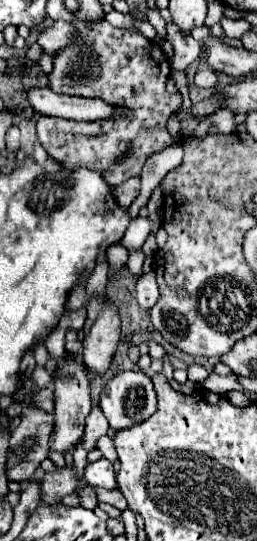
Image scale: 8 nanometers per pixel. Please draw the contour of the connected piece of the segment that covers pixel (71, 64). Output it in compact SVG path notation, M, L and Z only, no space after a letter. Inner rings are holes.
M106 20L96 24L76 24L84 44L66 46L54 58L50 88L58 94L76 94L86 98L102 98L116 106L130 108L130 116L100 122L74 122L64 118L40 116L38 140L52 160L60 166L90 168L102 172L110 186L118 186L130 176L138 176L144 160L170 144L166 120L182 106L180 94L166 92L170 64L158 44L146 40L132 28L114 28ZM86 88L86 94L82 90Z

